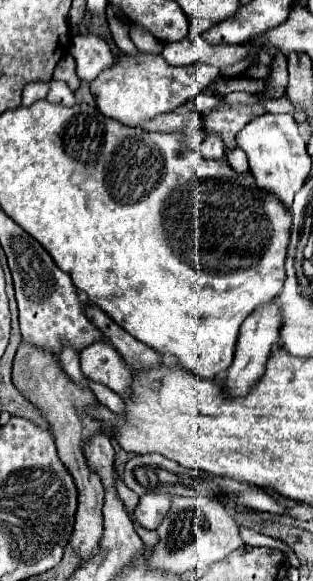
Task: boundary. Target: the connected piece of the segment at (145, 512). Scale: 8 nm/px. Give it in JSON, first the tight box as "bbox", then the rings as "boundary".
{"bbox":[136,493,172,529],"boundary":[[[158,493],[158,495],[146,495],[140,499],[136,507],[136,519],[146,529],[156,529],[166,513],[170,511],[172,495],[170,493]]]}

